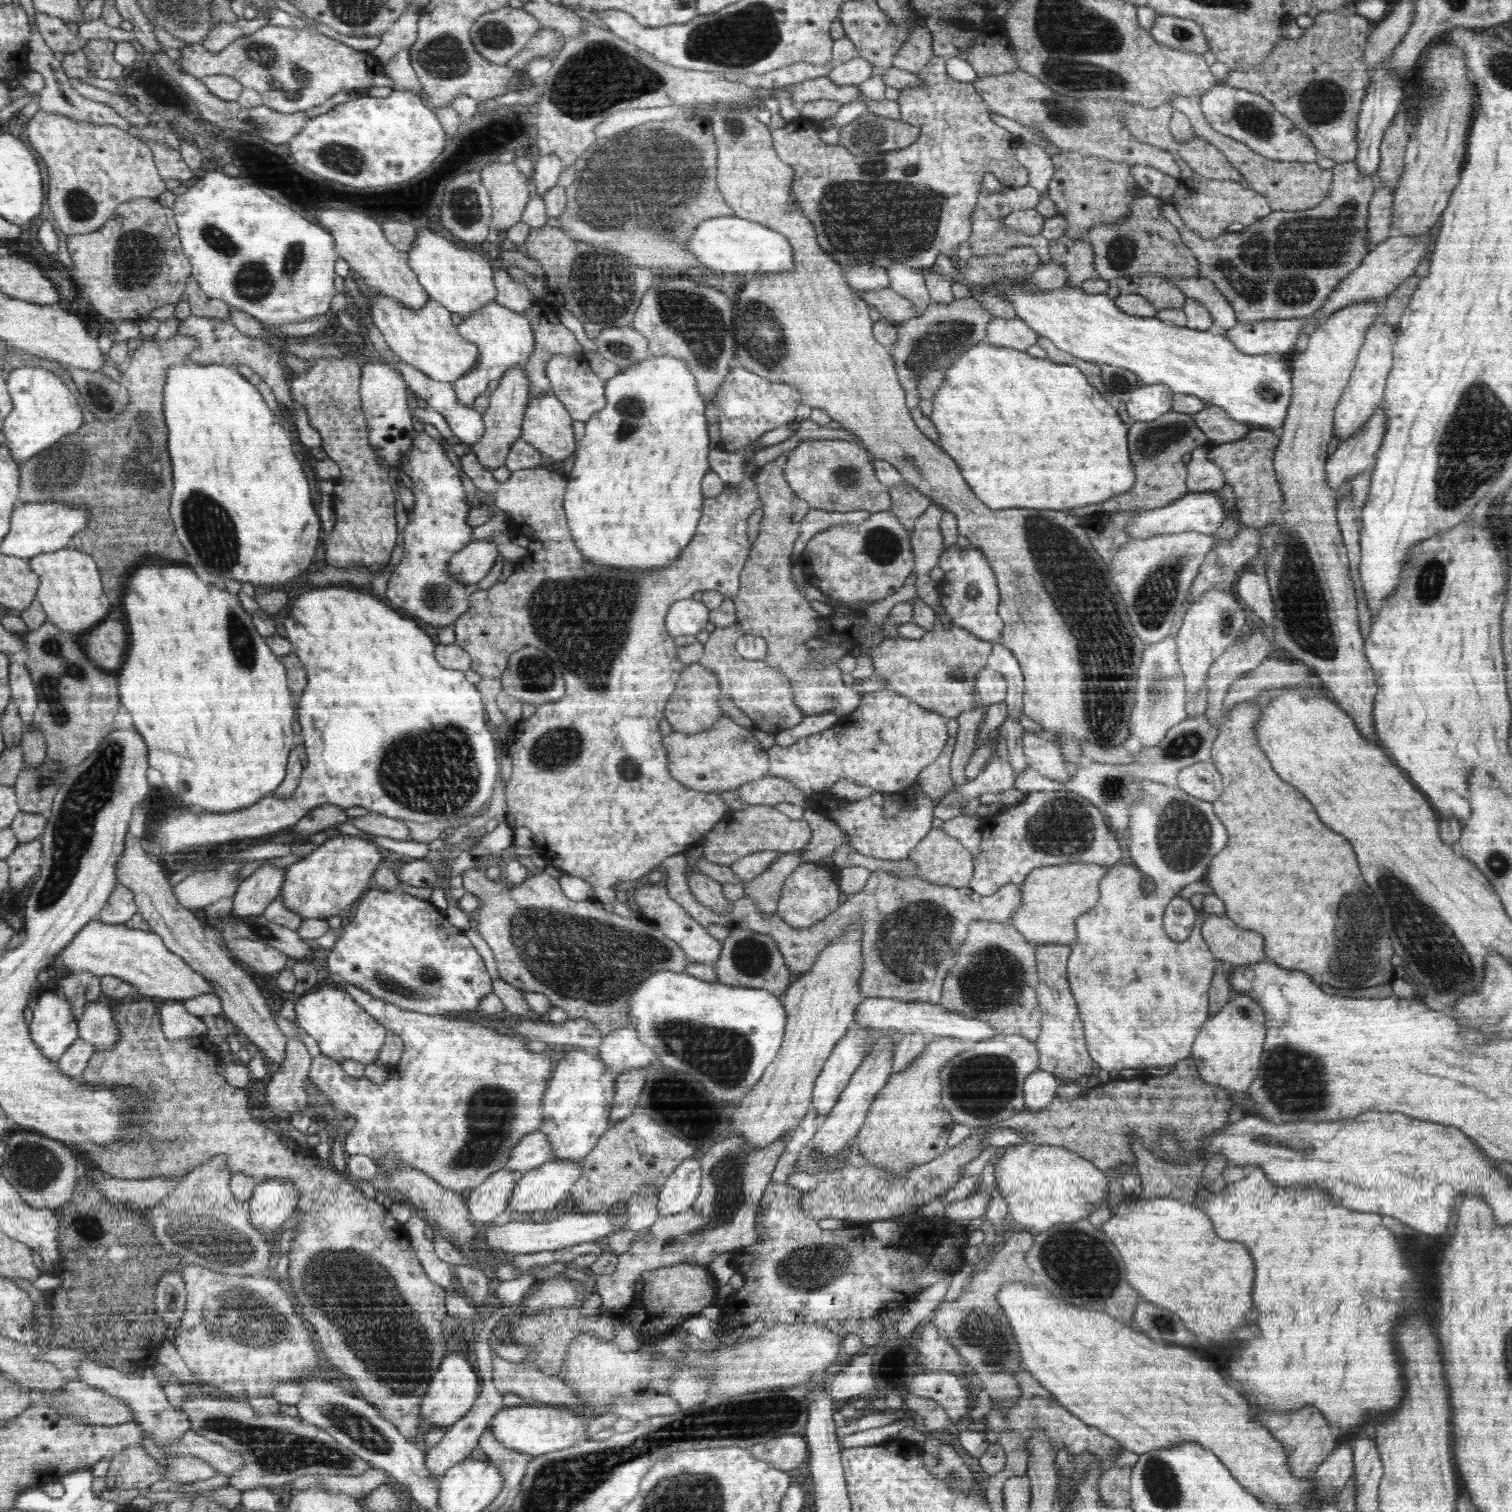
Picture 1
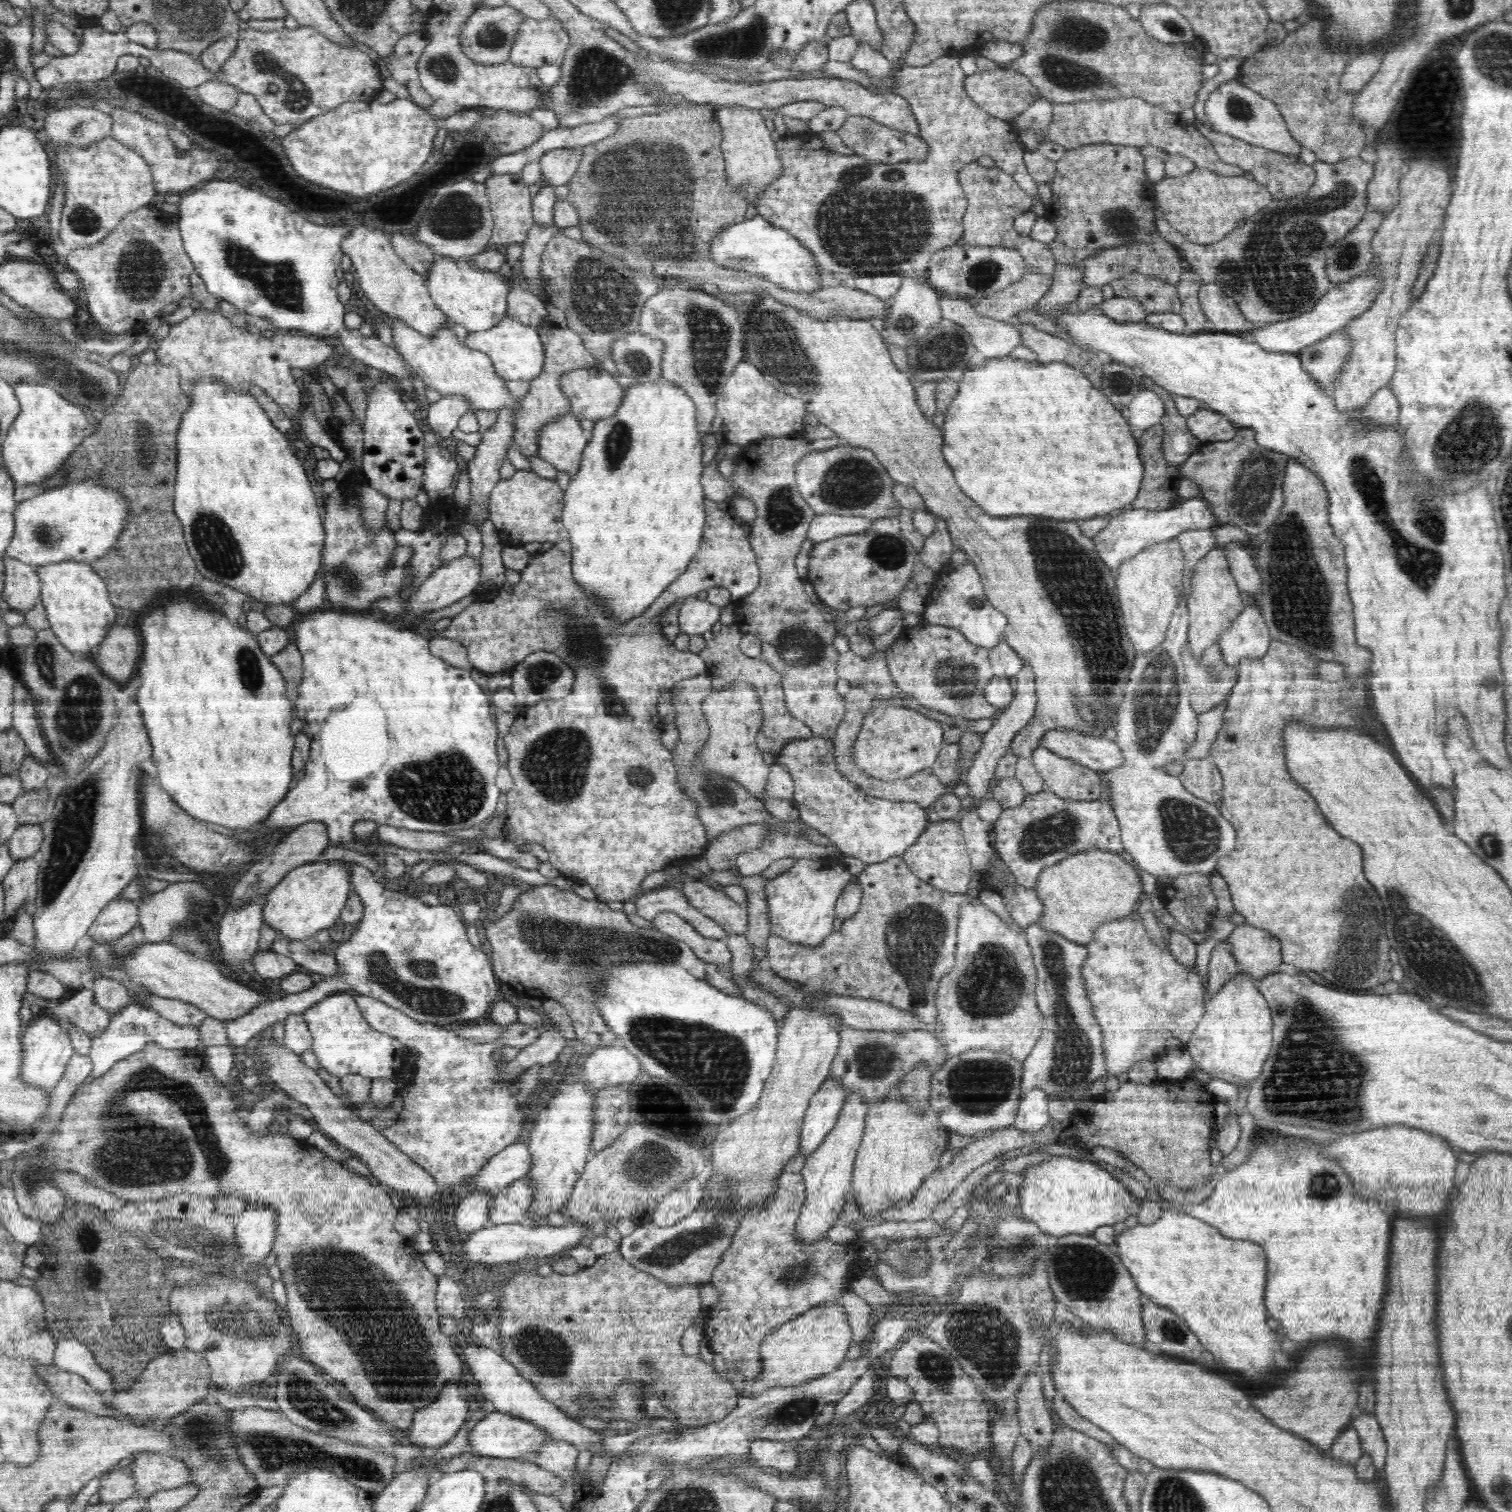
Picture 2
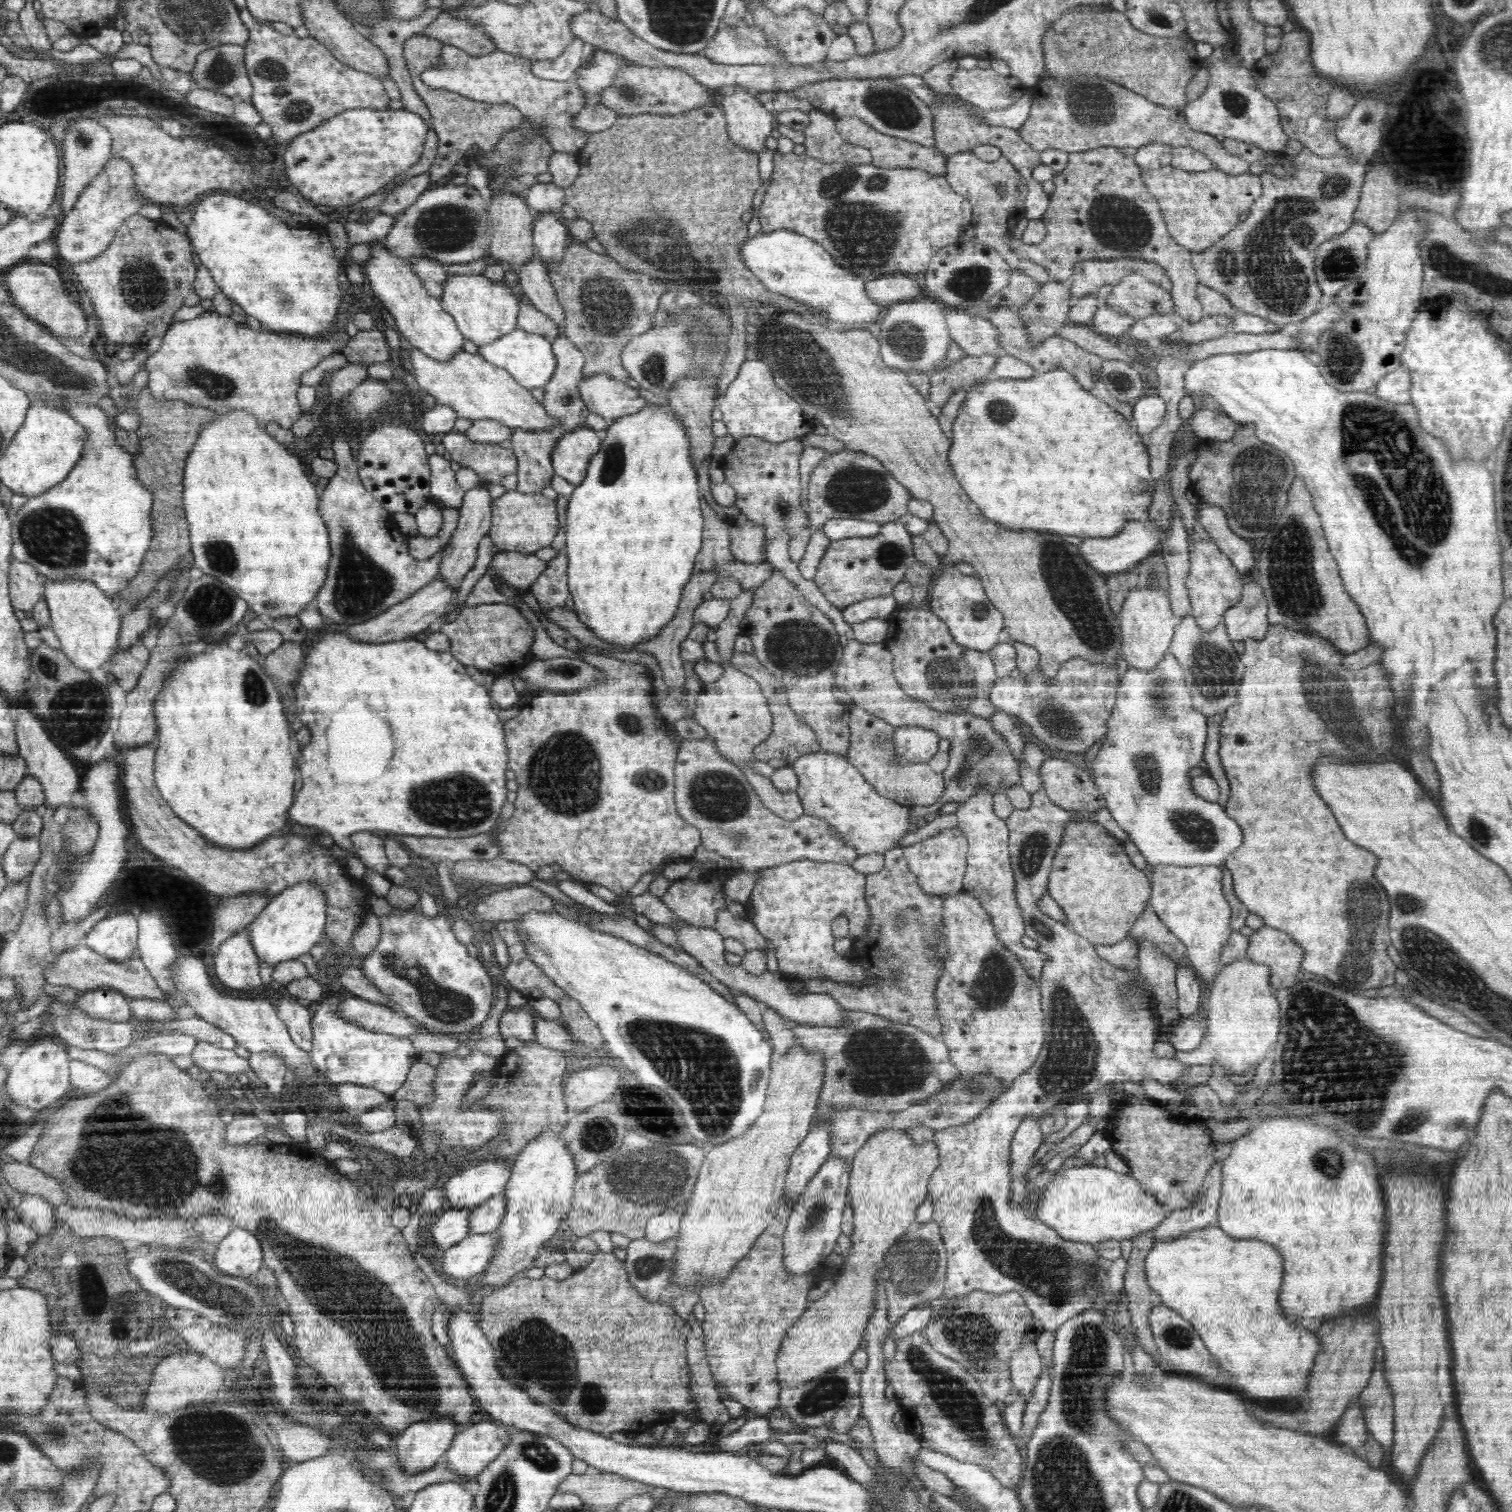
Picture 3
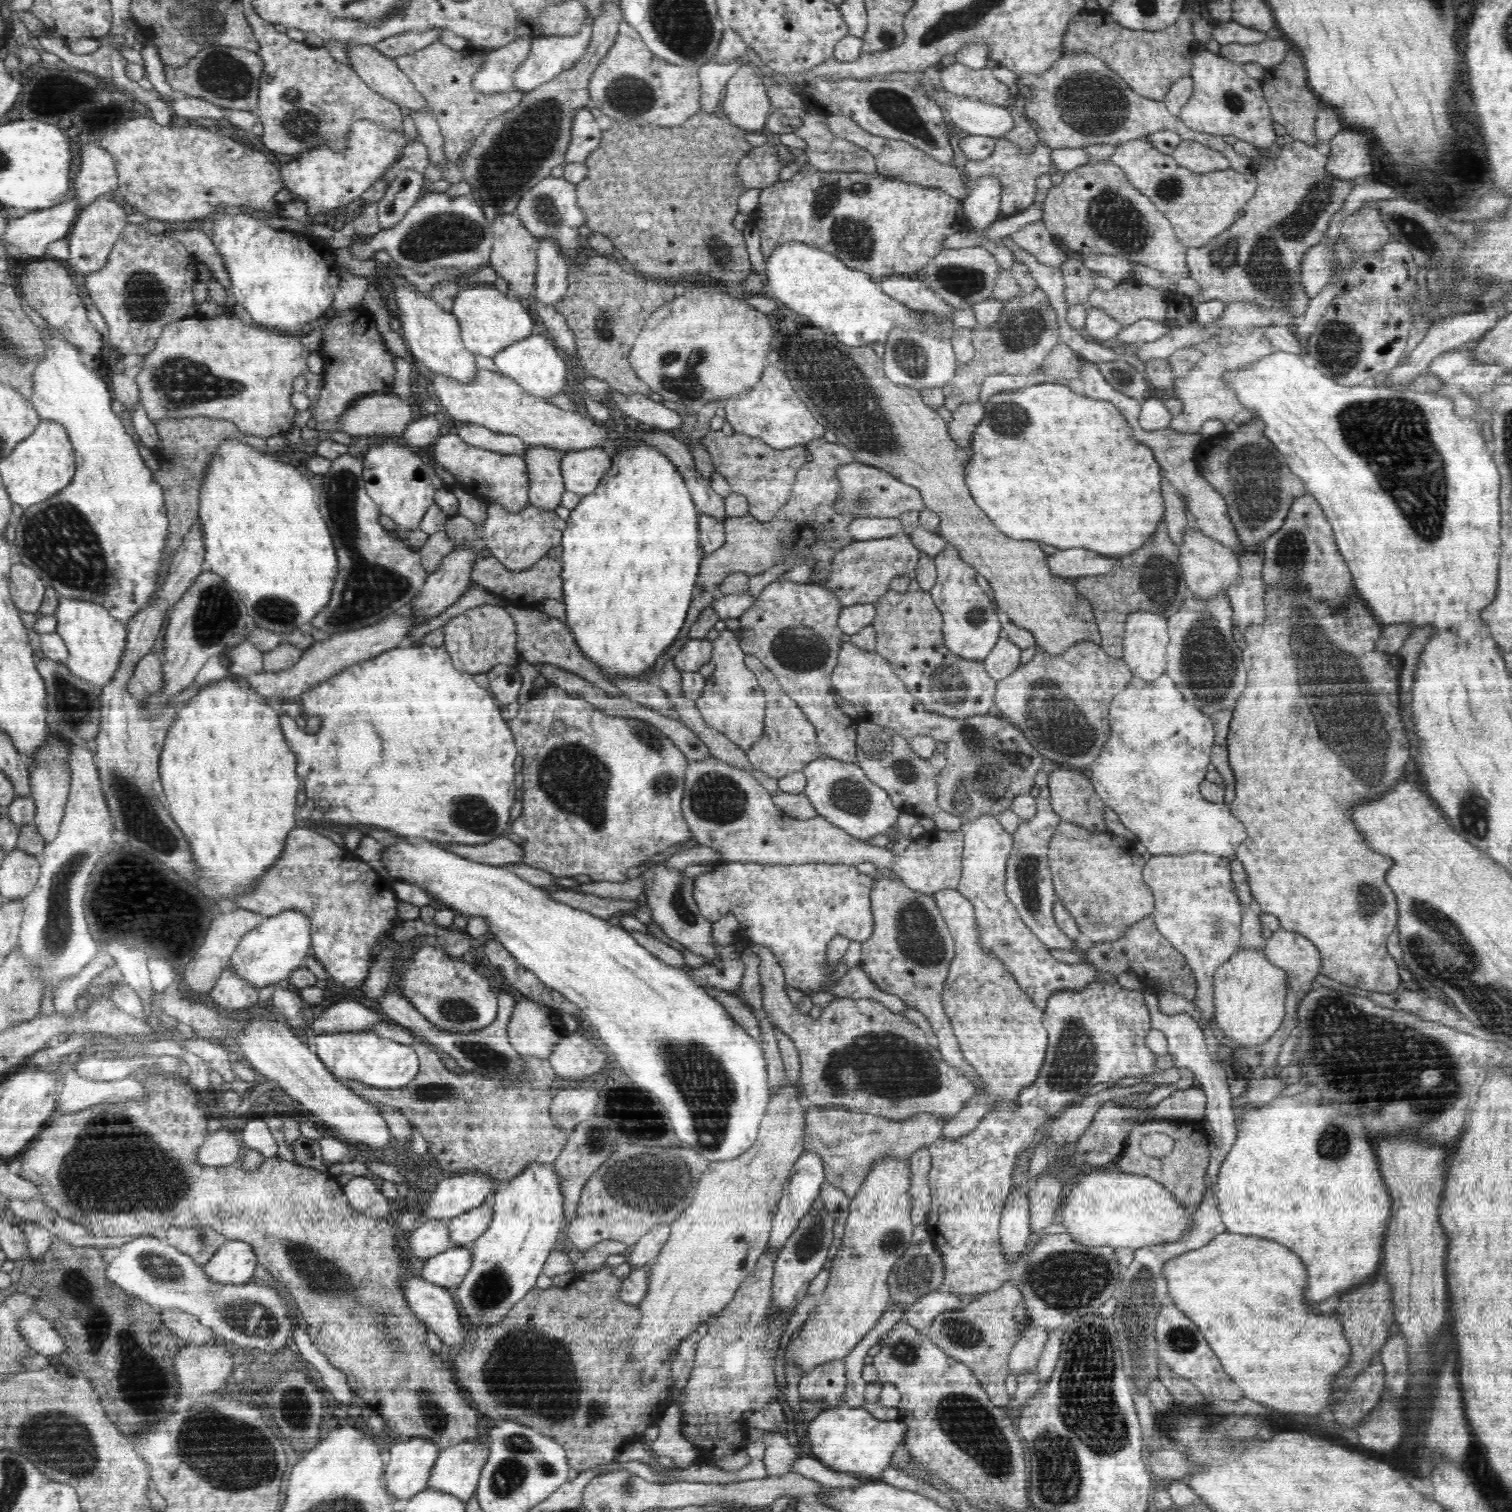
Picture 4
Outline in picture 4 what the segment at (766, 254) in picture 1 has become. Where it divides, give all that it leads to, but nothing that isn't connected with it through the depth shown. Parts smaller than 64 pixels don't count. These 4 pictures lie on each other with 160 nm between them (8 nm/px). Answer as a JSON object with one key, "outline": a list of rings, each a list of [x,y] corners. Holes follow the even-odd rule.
{"outline":[[[798,241],[782,244],[774,250],[764,264],[766,270],[767,289],[774,294],[776,300],[782,301],[788,308],[810,318],[810,324],[820,327],[848,346],[862,346],[872,342],[887,342],[888,333],[894,328],[916,326],[922,316],[911,308],[898,302],[895,298],[884,294],[879,282],[874,282],[870,275],[862,270],[852,270],[836,256],[806,245]]]}

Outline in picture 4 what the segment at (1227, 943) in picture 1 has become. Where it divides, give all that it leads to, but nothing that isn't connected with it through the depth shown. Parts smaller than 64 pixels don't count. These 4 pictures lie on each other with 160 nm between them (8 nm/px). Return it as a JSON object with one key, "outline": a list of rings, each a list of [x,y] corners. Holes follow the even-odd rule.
{"outline":[[[1278,929],[1267,939],[1265,947],[1262,949],[1267,959],[1278,969],[1288,972],[1287,996],[1285,998],[1285,1016],[1284,1022],[1278,1028],[1278,1034],[1288,1036],[1294,1032],[1297,1025],[1297,1010],[1300,1000],[1306,996],[1312,989],[1312,980],[1318,976],[1318,970],[1323,969],[1323,960],[1320,951],[1316,945],[1308,940],[1299,932],[1288,932],[1284,929]]]}

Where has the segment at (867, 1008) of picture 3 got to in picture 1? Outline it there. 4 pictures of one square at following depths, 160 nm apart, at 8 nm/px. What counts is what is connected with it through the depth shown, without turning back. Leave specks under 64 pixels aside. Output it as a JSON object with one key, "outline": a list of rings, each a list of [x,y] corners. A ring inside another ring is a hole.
{"outline":[[[684,854],[670,856],[662,864],[668,878],[666,887],[669,897],[684,907],[686,912],[708,928],[712,924],[754,930],[766,934],[776,941],[785,965],[791,973],[807,973],[812,970],[820,952],[832,940],[843,935],[854,923],[862,925],[863,972],[860,980],[860,991],[864,997],[898,999],[904,1002],[928,1002],[939,1004],[943,982],[949,971],[955,966],[955,957],[964,944],[968,934],[968,924],[977,919],[992,922],[1008,922],[1011,914],[1020,910],[1023,905],[1021,885],[1013,882],[998,888],[995,894],[981,896],[968,886],[954,888],[948,885],[931,883],[920,877],[896,876],[891,872],[876,870],[866,881],[864,888],[847,898],[835,912],[816,922],[808,929],[794,929],[785,923],[778,913],[764,916],[756,909],[757,903],[745,896],[734,901],[727,913],[714,911],[703,906],[692,894],[687,883]]]}

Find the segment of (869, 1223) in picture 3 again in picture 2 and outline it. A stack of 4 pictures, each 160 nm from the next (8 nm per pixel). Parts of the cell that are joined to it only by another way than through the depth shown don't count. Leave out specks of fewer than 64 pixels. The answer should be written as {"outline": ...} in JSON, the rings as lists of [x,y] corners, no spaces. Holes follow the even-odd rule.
{"outline":[[[896,1094],[888,1096],[886,1100],[876,1101],[874,1106],[869,1106],[869,1114],[865,1118],[864,1134],[853,1164],[851,1184],[851,1196],[853,1200],[856,1200],[856,1205],[864,1217],[873,1217],[898,1203],[909,1203],[926,1176],[940,1166],[940,1156],[947,1149],[948,1134],[952,1130],[941,1126],[930,1104],[924,1108],[924,1115],[918,1114],[920,1112],[921,1108],[911,1106]],[[816,1306],[805,1314],[786,1322],[760,1346],[760,1354],[764,1354],[763,1370],[760,1380],[754,1384],[756,1394],[766,1389],[784,1386],[796,1386],[818,1376],[834,1372],[846,1359],[848,1348],[854,1343],[852,1330],[846,1322],[845,1308],[832,1306]]]}

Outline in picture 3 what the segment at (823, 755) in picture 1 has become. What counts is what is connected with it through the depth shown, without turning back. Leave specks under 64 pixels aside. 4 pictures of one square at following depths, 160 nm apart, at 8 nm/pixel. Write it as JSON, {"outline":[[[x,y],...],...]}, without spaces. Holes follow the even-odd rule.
{"outline":[[[904,725],[893,730],[893,752],[899,760],[928,762],[938,752],[938,733],[920,726]]]}

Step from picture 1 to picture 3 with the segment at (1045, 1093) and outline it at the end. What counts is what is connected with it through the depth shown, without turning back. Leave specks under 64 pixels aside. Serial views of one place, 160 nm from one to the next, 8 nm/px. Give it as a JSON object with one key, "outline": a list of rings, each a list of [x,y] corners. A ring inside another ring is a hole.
{"outline":[[[1024,1117],[1022,1124],[1016,1129],[1011,1142],[1010,1158],[1010,1205],[1026,1204],[1026,1196],[1030,1191],[1026,1179],[1026,1172],[1032,1168],[1035,1161],[1035,1150],[1043,1143],[1041,1120],[1032,1120],[1032,1117]]]}

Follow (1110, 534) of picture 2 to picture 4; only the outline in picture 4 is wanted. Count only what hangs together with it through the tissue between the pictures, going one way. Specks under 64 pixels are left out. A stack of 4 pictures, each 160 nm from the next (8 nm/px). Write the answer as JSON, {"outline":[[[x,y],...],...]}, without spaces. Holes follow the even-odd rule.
{"outline":[[[1066,549],[1056,551],[1054,556],[1048,556],[1045,564],[1058,577],[1076,579],[1076,576],[1108,574],[1116,566],[1116,562],[1121,561],[1120,557],[1104,557],[1088,549]]]}

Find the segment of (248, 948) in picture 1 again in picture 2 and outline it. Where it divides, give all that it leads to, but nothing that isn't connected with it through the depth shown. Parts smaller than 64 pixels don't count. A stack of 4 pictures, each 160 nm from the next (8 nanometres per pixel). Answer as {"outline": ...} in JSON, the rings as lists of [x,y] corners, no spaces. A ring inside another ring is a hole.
{"outline":[[[260,949],[253,954],[251,964],[255,971],[254,974],[261,981],[282,979],[301,970],[295,960],[274,951],[260,951]]]}

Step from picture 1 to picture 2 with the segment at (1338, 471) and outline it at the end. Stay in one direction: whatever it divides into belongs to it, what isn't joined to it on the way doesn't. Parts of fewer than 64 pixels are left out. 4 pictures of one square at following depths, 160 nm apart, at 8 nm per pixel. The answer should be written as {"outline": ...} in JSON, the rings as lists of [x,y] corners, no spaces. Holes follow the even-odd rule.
{"outline":[[[1389,386],[1375,392],[1361,411],[1364,422],[1378,422],[1380,426],[1392,426],[1392,422],[1398,422],[1398,400]]]}

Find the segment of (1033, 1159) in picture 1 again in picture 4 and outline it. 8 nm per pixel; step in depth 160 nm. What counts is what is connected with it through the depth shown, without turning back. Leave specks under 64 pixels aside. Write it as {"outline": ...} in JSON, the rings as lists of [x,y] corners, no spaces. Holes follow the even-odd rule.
{"outline":[[[1102,1168],[1084,1173],[1066,1186],[1056,1219],[1080,1244],[1136,1250],[1143,1246],[1179,1241],[1191,1229],[1195,1210],[1194,1206],[1186,1207],[1178,1202],[1162,1184],[1149,1176],[1107,1172]]]}

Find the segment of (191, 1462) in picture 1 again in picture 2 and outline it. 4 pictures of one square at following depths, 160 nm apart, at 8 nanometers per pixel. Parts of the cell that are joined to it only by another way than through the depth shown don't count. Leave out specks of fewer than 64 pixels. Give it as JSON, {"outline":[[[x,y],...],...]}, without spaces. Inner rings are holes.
{"outline":[[[140,1453],[132,1468],[133,1484],[140,1496],[150,1496],[162,1488],[188,1484],[188,1466],[178,1458],[159,1453]]]}

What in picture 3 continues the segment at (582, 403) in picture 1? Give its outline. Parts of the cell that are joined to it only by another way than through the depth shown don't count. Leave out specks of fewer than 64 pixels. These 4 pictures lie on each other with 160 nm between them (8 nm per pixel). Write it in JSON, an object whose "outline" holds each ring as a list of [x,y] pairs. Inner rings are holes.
{"outline":[[[594,374],[590,378],[583,378],[578,393],[590,413],[611,421],[650,408],[650,403],[640,396],[638,390],[605,374]]]}

